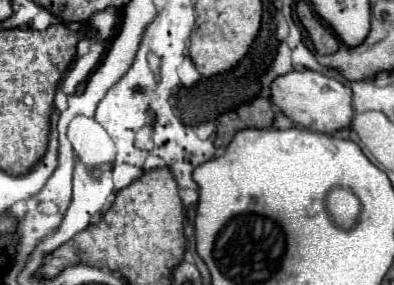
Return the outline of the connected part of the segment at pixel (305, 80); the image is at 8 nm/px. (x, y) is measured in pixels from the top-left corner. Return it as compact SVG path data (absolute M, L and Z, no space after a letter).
M291 71L287 75L281 75L271 85L271 101L295 123L311 131L319 133L335 133L339 129L345 129L353 121L353 105L351 105L353 93L347 85L329 79L317 71Z

